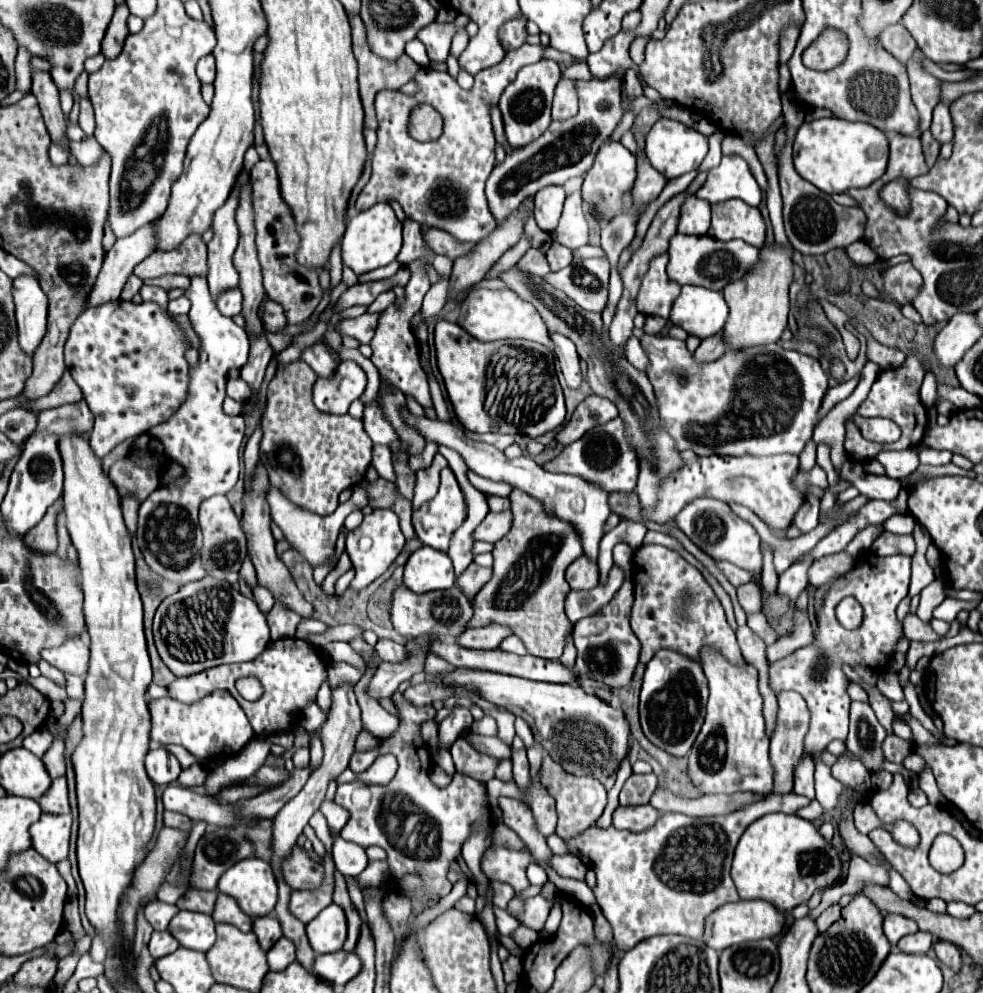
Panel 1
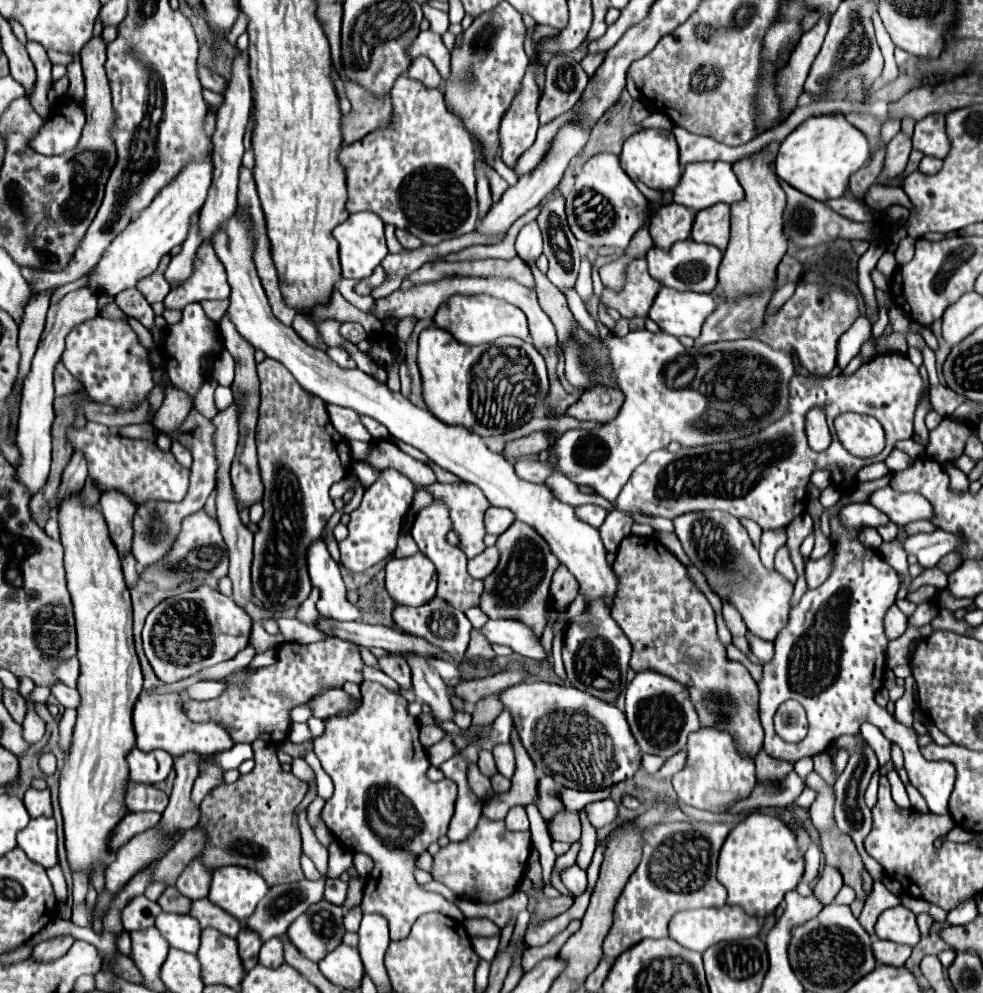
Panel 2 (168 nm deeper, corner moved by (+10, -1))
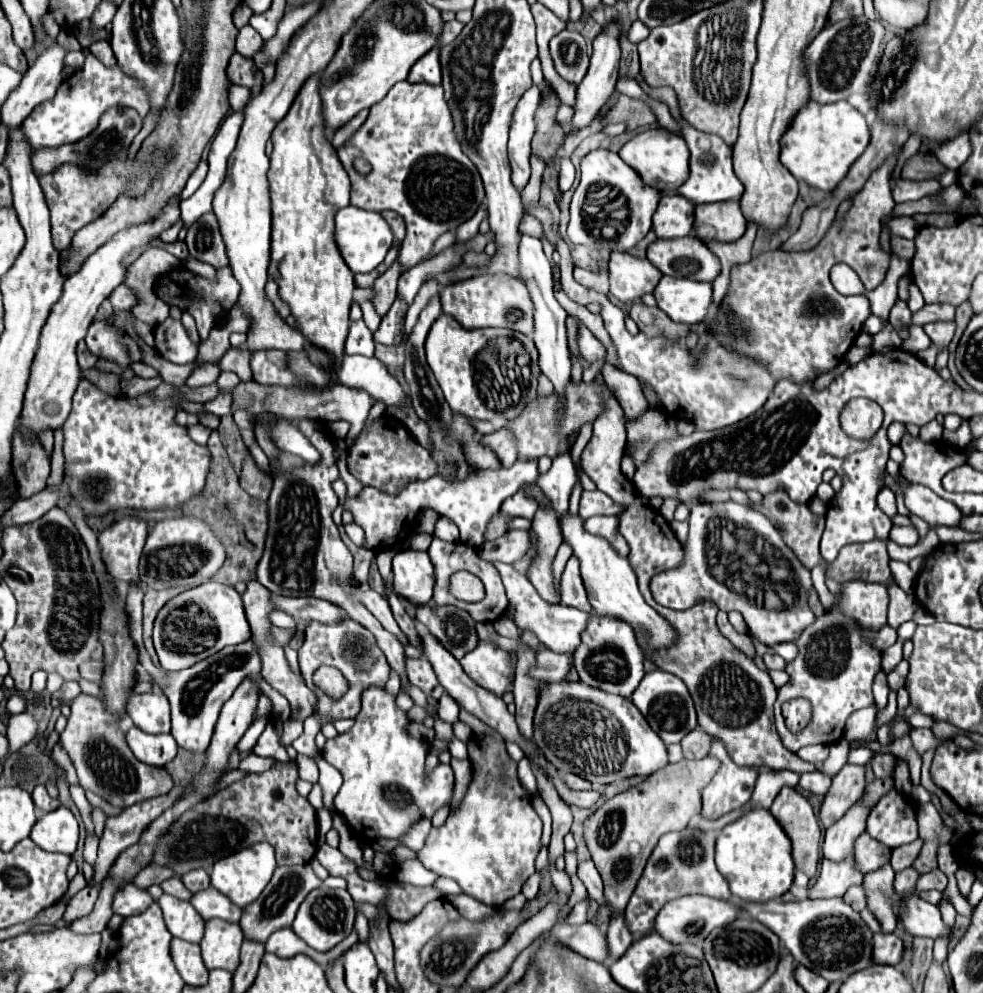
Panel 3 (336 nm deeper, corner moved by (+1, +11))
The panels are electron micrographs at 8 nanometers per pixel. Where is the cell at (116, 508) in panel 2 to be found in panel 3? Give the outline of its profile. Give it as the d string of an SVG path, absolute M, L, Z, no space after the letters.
M124 516L100 532L98 542L108 574L122 582L138 580L138 560L148 536L146 522L136 516Z

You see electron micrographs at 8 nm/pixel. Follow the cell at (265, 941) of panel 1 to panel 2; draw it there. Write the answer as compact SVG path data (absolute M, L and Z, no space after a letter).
M243 928L239 932L239 936L237 936L237 942L239 942L239 956L243 960L245 972L249 972L253 966L257 966L257 956L259 956L261 940L259 940L259 936L253 930Z

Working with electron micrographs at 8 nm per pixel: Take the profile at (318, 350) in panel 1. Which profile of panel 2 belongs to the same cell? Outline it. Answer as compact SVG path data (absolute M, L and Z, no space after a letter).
M247 208L237 210L233 214L233 220L229 220L229 224L225 224L225 228L221 228L217 236L213 236L213 250L221 260L221 264L225 266L229 288L231 288L231 296L229 296L231 302L225 314L229 316L229 320L233 320L237 332L245 340L249 340L249 344L253 344L255 350L261 350L265 352L267 358L281 362L307 392L319 396L325 404L345 406L359 414L375 418L389 430L393 438L415 446L429 460L439 464L443 470L455 474L463 482L479 486L481 492L491 502L491 506L501 506L511 510L517 516L517 520L529 524L545 538L557 560L563 566L567 566L569 572L577 578L579 594L585 596L587 604L601 598L611 608L617 594L619 580L611 564L607 562L607 552L603 548L597 528L579 520L575 516L575 508L559 502L545 484L531 484L517 478L513 464L503 456L491 452L485 446L483 438L477 436L475 432L469 432L463 426L443 424L429 410L421 410L413 406L401 392L389 390L385 382L379 382L377 378L361 372L359 368L353 370L339 368L333 360L329 360L325 350L309 346L299 334L295 334L291 326L281 324L271 314L265 290L255 270L255 262L253 262L255 240L257 238L253 236L253 222L249 220Z

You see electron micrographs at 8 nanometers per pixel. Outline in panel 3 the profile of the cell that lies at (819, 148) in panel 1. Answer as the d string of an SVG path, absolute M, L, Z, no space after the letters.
M812 100L802 112L798 112L798 118L792 120L790 134L782 138L780 162L788 166L796 178L806 180L808 186L834 192L854 160L866 150L868 142L870 128L852 104L846 100L834 104L818 104Z

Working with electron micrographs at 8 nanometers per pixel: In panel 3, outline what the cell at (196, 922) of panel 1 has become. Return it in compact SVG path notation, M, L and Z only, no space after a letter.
M162 894L158 900L166 926L172 936L182 938L186 942L200 942L204 936L204 918L196 912L190 902L182 902L168 894Z

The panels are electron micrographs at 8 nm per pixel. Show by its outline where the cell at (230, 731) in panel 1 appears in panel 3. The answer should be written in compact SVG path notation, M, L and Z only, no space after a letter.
M162 692L132 694L128 700L128 716L146 734L170 732L170 702Z

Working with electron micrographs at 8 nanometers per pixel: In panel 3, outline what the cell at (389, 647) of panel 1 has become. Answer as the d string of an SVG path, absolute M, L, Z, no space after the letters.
M406 658L406 676L424 694L430 694L434 690L434 686L438 684L434 670L432 670L432 664L422 658Z

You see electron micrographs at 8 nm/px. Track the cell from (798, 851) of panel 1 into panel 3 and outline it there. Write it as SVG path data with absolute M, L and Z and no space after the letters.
M754 808L742 814L736 822L724 826L716 840L716 866L726 876L730 890L744 902L766 902L788 892L794 880L792 840L770 816L770 810Z

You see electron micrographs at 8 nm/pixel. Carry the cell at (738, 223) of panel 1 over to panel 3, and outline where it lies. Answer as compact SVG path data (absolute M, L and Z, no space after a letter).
M736 200L722 204L696 206L694 230L698 238L716 238L720 242L734 242L746 230L746 220Z

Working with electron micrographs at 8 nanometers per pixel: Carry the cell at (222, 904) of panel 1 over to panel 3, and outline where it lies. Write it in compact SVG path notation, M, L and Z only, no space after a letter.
M208 888L208 890L194 894L190 904L198 910L198 914L204 920L222 918L222 920L228 920L228 922L238 922L242 918L242 908L236 906L234 902L230 902L216 888Z

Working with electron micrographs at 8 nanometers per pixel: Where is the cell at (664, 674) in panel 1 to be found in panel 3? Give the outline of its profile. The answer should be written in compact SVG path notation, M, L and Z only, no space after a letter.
M662 670L648 672L642 678L640 686L634 690L632 702L642 712L642 716L650 724L650 728L664 740L664 744L680 742L688 732L692 732L696 728L696 710L694 710L692 696L690 696L686 684L670 672L662 672Z

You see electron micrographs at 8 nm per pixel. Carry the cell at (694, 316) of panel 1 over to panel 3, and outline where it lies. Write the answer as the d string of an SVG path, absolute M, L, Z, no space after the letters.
M662 276L654 290L658 308L664 310L674 322L700 324L712 304L712 284L688 278Z

